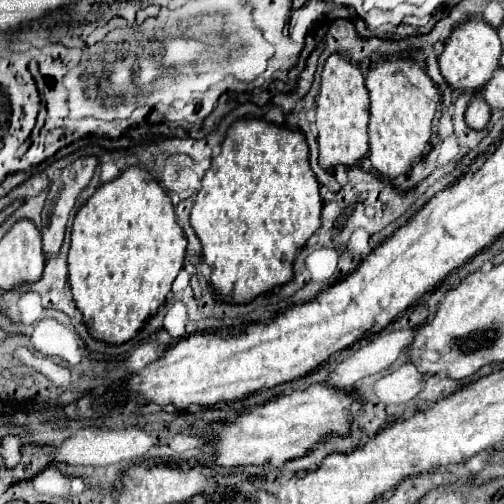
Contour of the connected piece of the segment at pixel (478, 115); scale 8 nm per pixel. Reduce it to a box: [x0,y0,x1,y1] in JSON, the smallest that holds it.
[466,96,490,130]

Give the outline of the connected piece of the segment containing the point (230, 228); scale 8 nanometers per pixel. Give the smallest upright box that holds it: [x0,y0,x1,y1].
[190,120,320,304]

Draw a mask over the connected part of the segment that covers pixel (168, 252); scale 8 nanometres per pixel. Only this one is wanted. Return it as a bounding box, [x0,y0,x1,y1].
[68,168,186,344]

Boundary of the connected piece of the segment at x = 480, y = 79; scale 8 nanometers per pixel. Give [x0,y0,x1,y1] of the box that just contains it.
[438,18,502,92]

